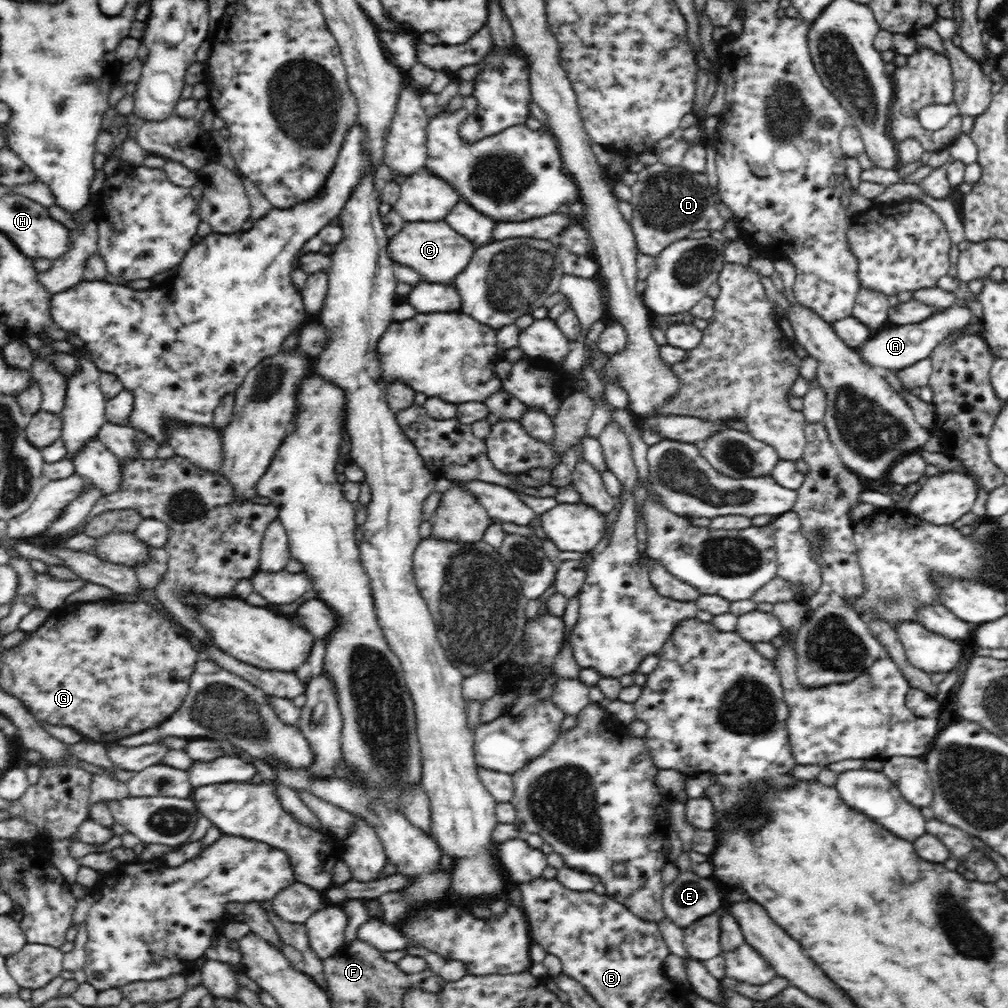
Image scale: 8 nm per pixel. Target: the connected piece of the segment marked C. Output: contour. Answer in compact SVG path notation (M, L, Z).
M445 220L405 222L398 234L389 239L388 255L393 262L416 270L423 281L452 284L472 258L472 244Z

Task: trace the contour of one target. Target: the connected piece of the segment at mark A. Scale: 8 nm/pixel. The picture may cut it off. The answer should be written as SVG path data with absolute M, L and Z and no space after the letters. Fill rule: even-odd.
M966 305L954 306L945 309L942 312L936 312L930 315L926 320L916 324L906 324L904 326L885 326L880 331L874 332L862 346L857 347L855 350L860 353L860 357L868 363L868 365L884 371L889 368L890 370L902 370L908 368L922 358L929 358L932 350L942 344L954 330L964 328L973 314Z

